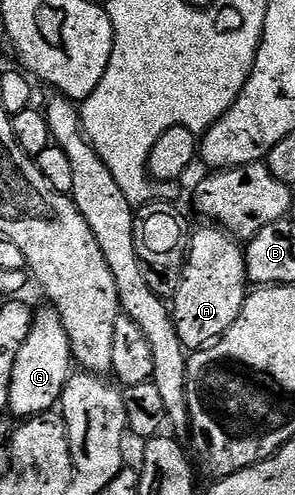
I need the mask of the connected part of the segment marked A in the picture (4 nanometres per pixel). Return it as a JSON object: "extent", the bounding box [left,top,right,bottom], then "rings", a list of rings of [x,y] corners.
{"extent":[171,225,247,352],"rings":[[[209,225],[213,226],[205,226],[198,234],[196,231],[192,235],[185,271],[181,273],[181,283],[171,299],[173,323],[179,332],[179,340],[189,352],[203,350],[206,346],[213,345],[217,339],[222,338],[227,332],[227,328],[231,328],[231,324],[235,324],[247,293],[245,251],[242,243],[220,225]]]}

